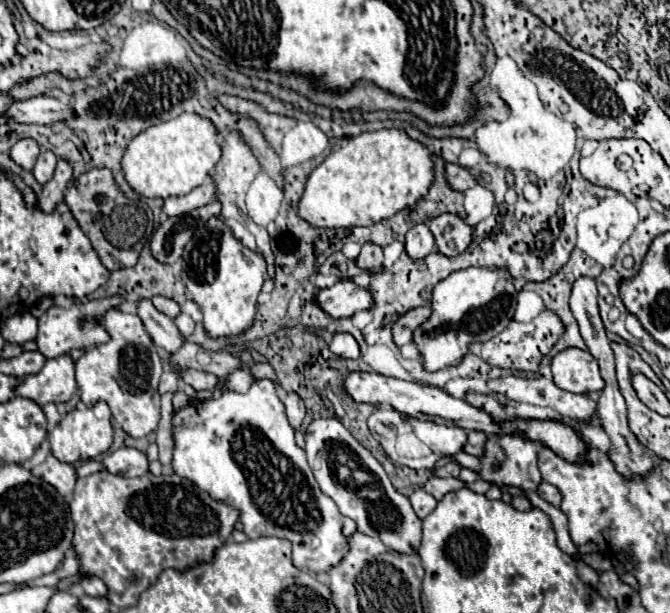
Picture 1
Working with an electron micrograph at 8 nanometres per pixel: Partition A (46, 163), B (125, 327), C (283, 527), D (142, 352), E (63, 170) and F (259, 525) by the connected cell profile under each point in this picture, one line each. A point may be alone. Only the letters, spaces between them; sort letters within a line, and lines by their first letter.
A
B D
C F
E

